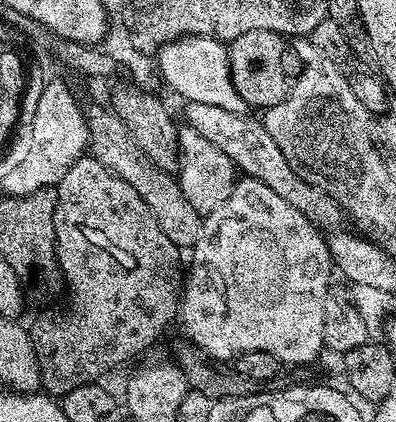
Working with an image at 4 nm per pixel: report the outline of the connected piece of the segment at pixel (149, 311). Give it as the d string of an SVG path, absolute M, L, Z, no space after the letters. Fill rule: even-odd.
M82 155L58 180L56 191L54 251L58 253L64 288L70 291L70 309L63 316L42 316L28 329L39 363L41 387L51 397L61 398L80 386L101 381L105 372L153 346L162 330L179 315L184 272L178 269L179 245L160 230L152 210L144 206L144 198L124 178L100 166L93 156Z

